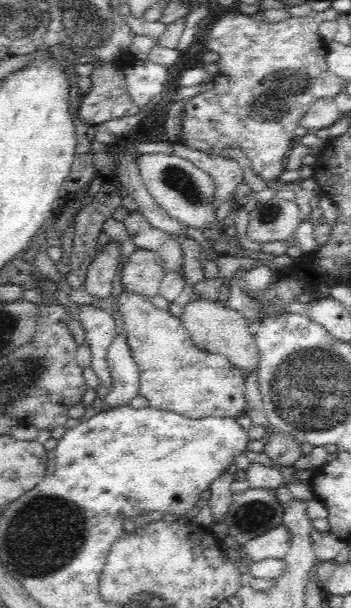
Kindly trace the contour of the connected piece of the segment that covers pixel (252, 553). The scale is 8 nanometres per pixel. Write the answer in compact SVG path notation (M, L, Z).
M279 525L239 546L251 562L265 559L282 561L290 548L290 535L284 525Z

